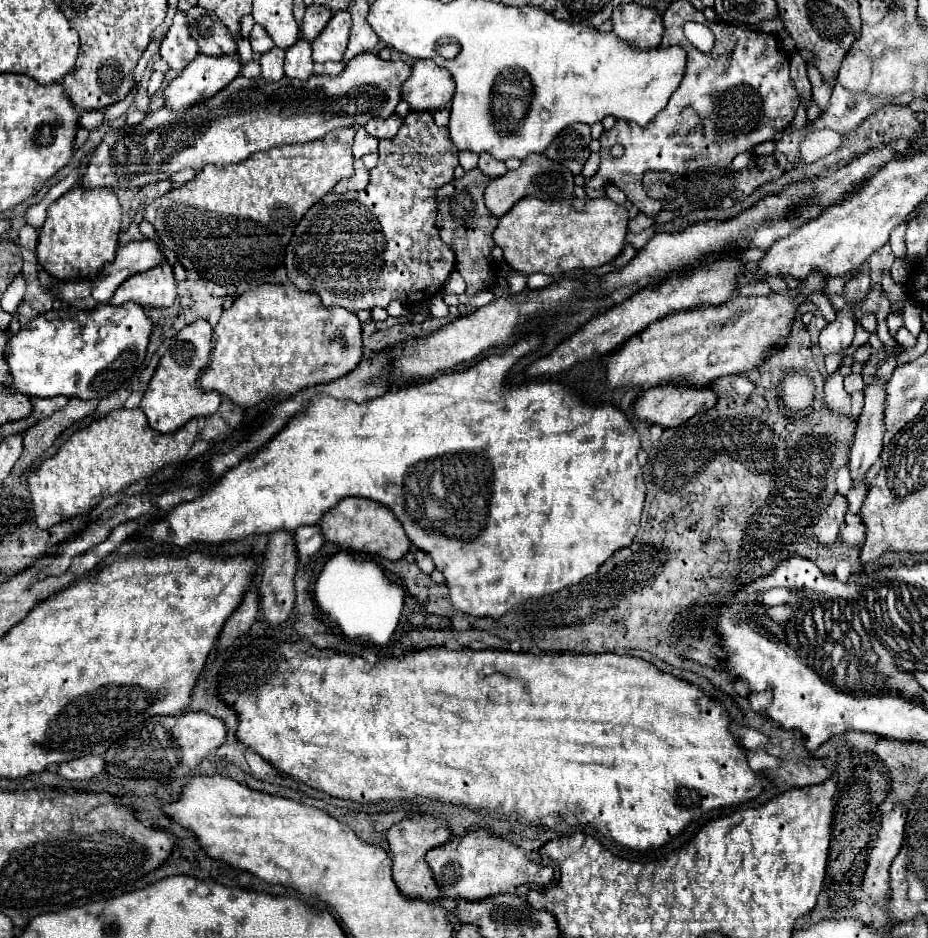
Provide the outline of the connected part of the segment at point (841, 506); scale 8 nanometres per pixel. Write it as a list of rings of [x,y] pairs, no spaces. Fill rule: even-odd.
[[[837,494],[833,502],[827,506],[827,510],[819,516],[817,524],[813,526],[813,534],[819,544],[831,546],[837,540],[845,512],[847,512],[847,498]]]

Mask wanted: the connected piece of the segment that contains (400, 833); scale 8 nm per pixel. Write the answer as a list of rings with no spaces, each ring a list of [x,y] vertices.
[[[429,816],[403,820],[403,822],[399,822],[399,824],[395,824],[387,830],[387,842],[389,842],[391,856],[393,856],[393,880],[395,880],[399,892],[403,896],[425,898],[425,900],[431,900],[431,896],[437,896],[437,884],[433,882],[431,870],[425,862],[425,854],[431,848],[437,848],[437,846],[445,844],[449,838],[451,838],[451,834],[449,834],[447,826],[435,822]]]

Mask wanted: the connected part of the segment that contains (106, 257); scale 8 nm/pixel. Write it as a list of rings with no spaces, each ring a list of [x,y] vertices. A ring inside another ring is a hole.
[[[71,188],[47,208],[47,220],[37,242],[37,260],[41,268],[57,280],[97,278],[107,262],[113,262],[117,234],[121,230],[121,206],[107,188]]]

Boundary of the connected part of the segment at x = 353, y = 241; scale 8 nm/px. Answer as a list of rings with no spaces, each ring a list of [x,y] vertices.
[[[409,112],[395,142],[379,140],[379,162],[371,170],[365,190],[327,194],[301,218],[285,254],[289,280],[299,290],[317,294],[327,308],[343,306],[351,312],[371,310],[375,306],[387,308],[391,300],[403,306],[423,304],[437,296],[455,268],[453,252],[441,242],[435,222],[437,190],[453,180],[453,170],[459,166],[455,150],[449,142],[447,128],[437,126],[429,112]]]

